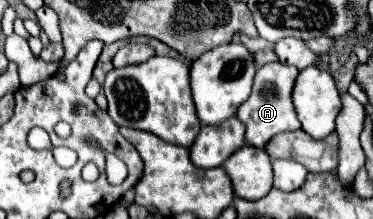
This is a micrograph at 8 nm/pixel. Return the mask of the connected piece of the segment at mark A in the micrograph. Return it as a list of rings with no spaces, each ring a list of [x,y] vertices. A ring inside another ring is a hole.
[[[265,64],[257,70],[255,74],[255,82],[253,82],[253,92],[247,98],[247,102],[243,102],[237,110],[237,118],[247,126],[247,144],[255,146],[255,148],[265,148],[267,142],[285,130],[299,130],[301,122],[297,120],[297,112],[291,100],[291,92],[295,86],[295,80],[299,76],[299,70],[295,66],[287,66],[287,64],[279,64],[281,70],[279,74],[271,74],[271,64]]]

